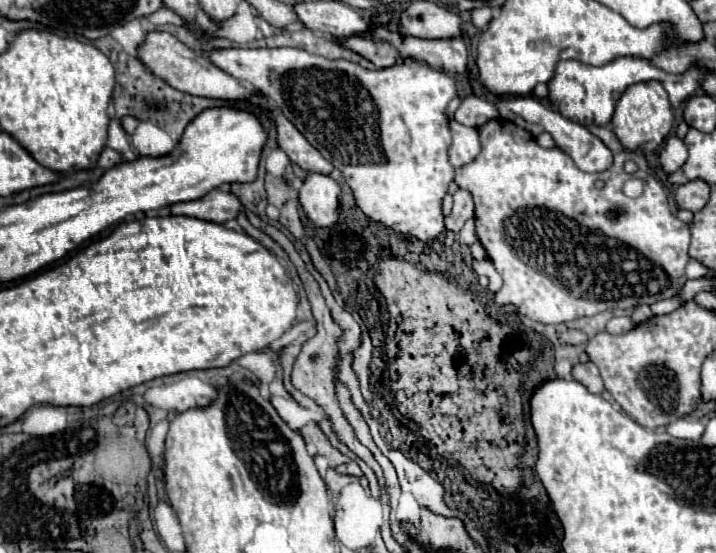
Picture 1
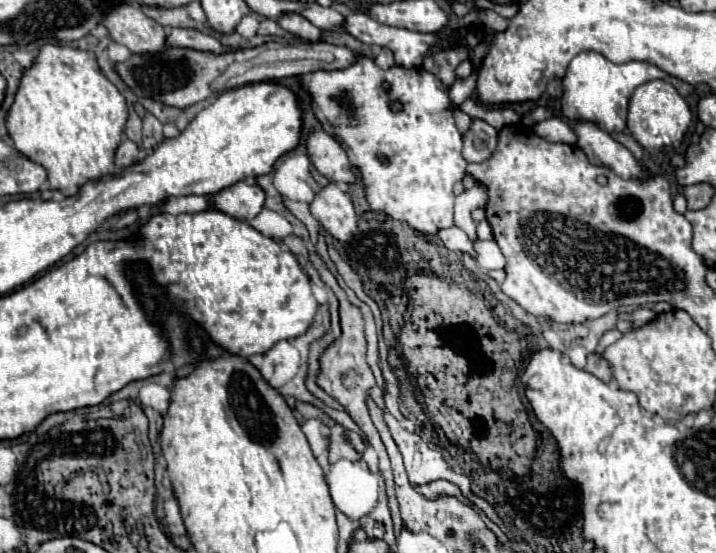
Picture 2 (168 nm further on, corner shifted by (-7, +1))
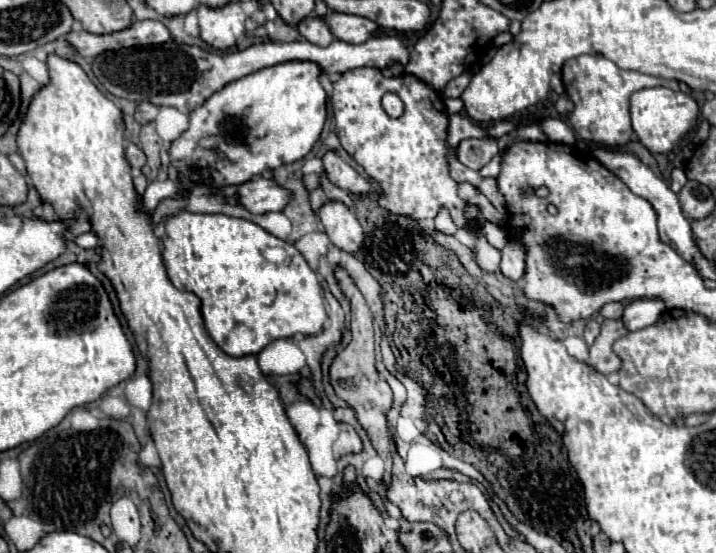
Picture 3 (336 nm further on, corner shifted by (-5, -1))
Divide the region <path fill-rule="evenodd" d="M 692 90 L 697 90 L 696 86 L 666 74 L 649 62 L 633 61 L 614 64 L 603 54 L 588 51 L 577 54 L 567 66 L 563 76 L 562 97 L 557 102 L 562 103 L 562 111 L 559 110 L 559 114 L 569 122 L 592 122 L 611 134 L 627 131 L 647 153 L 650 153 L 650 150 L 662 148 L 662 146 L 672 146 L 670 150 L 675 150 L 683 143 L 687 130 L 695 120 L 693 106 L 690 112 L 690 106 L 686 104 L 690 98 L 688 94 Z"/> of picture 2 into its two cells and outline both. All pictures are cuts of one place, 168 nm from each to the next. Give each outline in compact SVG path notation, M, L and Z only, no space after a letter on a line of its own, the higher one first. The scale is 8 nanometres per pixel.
M581 52L571 60L566 73L564 73L563 93L561 99L557 101L558 104L562 103L562 111L559 110L559 114L569 122L592 122L598 128L602 128L602 130L611 134L622 133L627 131L627 112L630 97L638 86L652 80L670 82L674 89L685 98L690 98L688 94L692 90L697 90L696 86L666 74L657 66L649 64L649 62L633 61L614 64L598 52Z
M652 80L638 86L629 100L627 132L647 153L662 146L672 146L670 150L677 149L695 120L693 106L690 112L690 106L686 104L688 101L666 80Z

